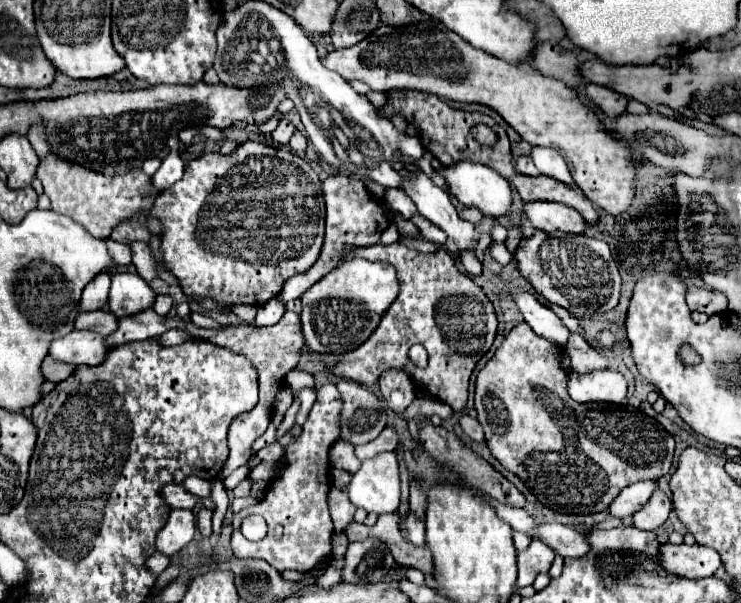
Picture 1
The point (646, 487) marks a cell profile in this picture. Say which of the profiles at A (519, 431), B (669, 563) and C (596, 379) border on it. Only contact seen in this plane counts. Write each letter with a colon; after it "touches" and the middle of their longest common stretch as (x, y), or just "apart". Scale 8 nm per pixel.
A: touches (628, 486)
B: apart
C: apart

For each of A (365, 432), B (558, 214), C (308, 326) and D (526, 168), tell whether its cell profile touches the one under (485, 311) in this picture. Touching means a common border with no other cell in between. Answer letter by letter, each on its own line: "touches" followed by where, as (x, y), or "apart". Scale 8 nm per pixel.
A: touches (354, 381)
B: apart
C: touches (386, 308)
D: apart

